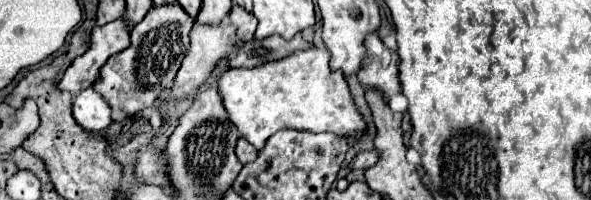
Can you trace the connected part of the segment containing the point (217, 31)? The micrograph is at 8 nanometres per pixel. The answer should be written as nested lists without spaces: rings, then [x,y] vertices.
[[[218,24],[218,26],[194,26],[192,32],[190,32],[190,50],[188,54],[184,56],[182,60],[182,66],[176,74],[176,80],[170,88],[170,98],[180,102],[180,100],[186,100],[190,98],[212,74],[212,70],[216,68],[216,64],[222,60],[222,58],[228,58],[234,54],[238,46],[238,40],[236,40],[236,28],[230,26],[230,24]]]

